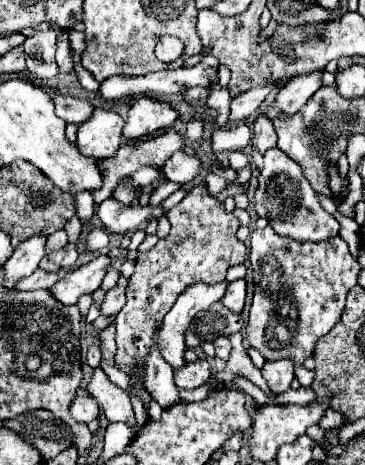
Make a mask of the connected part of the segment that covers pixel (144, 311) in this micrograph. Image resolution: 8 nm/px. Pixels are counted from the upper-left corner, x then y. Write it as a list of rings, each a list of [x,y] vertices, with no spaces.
[[[195,187],[179,205],[175,205],[171,211],[167,211],[165,215],[171,223],[171,231],[165,239],[157,241],[157,245],[147,251],[147,253],[139,253],[137,261],[135,261],[135,273],[129,277],[129,285],[125,291],[127,303],[125,307],[119,311],[119,315],[115,317],[115,325],[117,325],[117,333],[115,333],[115,341],[117,341],[117,351],[115,351],[115,365],[125,371],[131,379],[135,379],[135,385],[131,387],[129,393],[133,393],[135,397],[139,397],[145,405],[145,409],[149,411],[149,403],[151,397],[143,387],[143,379],[139,375],[135,375],[135,367],[147,361],[149,349],[153,347],[153,333],[155,329],[161,325],[161,317],[165,317],[165,313],[173,307],[173,303],[177,301],[177,297],[191,285],[195,283],[207,283],[207,285],[215,285],[225,281],[225,273],[231,265],[239,265],[245,261],[247,255],[247,247],[245,243],[241,243],[235,237],[235,231],[239,229],[239,221],[235,215],[229,215],[223,207],[223,201],[207,195],[207,191],[203,187]]]

